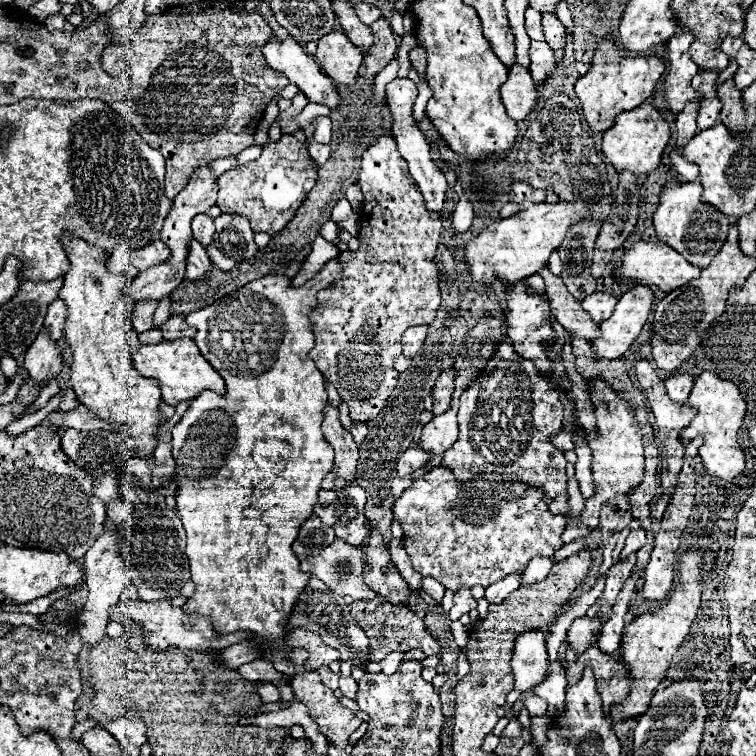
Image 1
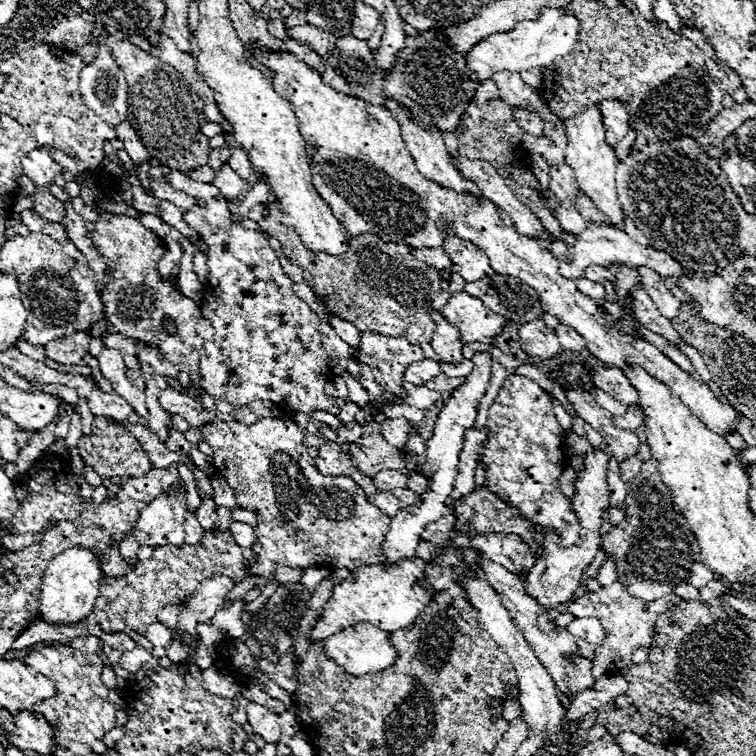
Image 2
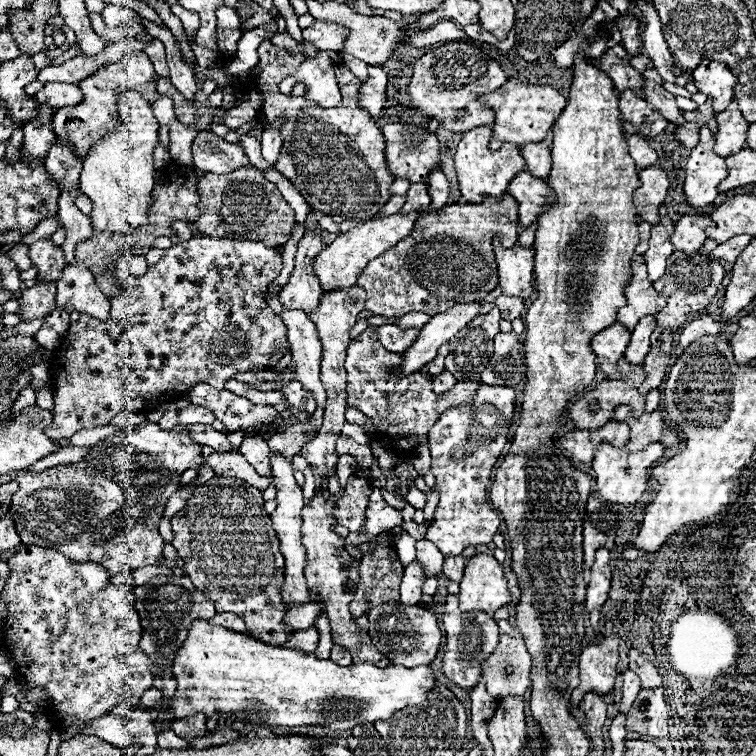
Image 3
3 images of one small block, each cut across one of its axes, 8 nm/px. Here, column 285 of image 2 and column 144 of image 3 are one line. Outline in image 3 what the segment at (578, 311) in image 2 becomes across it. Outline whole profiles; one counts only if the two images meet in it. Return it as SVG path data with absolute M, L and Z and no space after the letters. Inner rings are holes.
M128 52L122 60L102 66L98 72L94 72L92 76L84 78L78 84L80 90L84 92L84 100L80 104L64 106L64 108L56 110L56 114L54 114L56 136L58 138L68 136L68 140L72 140L72 144L76 144L76 152L80 152L80 156L84 158L88 154L88 146L92 148L92 144L96 144L96 140L100 140L100 136L106 136L108 132L112 132L112 128L116 128L116 94L132 88L132 90L138 90L144 98L154 102L160 96L156 92L154 80L156 80L154 66L144 52Z

